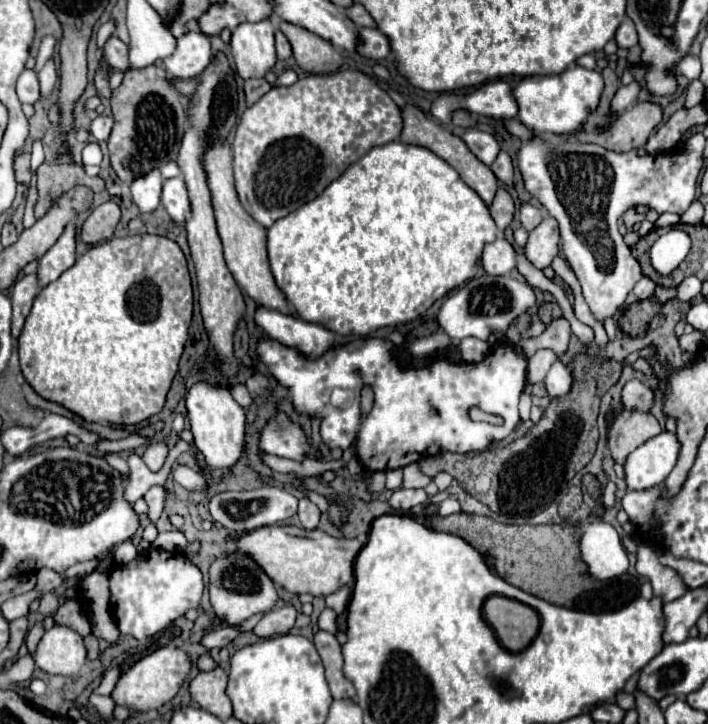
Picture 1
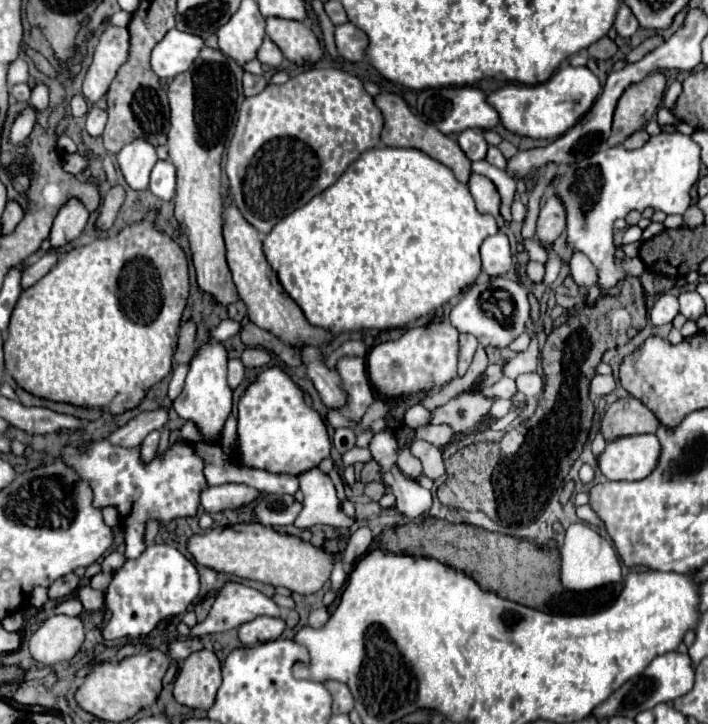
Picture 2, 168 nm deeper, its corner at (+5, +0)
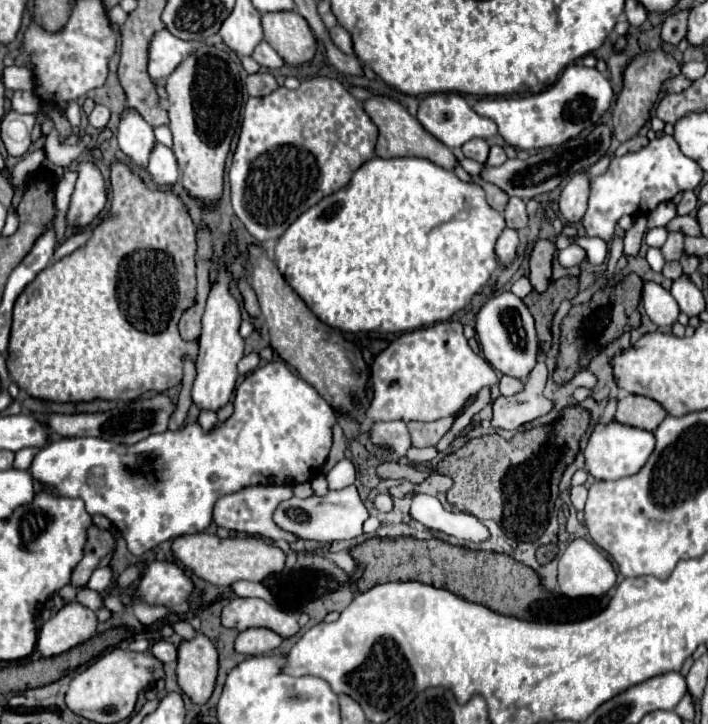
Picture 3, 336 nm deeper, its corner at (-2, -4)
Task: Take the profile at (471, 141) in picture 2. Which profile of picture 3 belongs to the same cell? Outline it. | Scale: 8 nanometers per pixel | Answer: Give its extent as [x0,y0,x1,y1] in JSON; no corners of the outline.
[463,137,489,163]

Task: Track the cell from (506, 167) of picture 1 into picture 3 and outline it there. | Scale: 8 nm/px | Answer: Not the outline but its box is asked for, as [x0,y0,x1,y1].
[487,145,507,167]

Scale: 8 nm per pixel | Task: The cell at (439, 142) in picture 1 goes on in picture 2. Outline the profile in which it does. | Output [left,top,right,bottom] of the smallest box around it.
[374,93,470,183]

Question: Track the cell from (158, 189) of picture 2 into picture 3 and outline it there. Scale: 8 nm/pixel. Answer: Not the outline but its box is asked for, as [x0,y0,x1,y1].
[147,143,179,185]

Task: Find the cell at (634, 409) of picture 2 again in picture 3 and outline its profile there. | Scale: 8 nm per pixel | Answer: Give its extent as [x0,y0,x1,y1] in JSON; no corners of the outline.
[615,395,667,431]

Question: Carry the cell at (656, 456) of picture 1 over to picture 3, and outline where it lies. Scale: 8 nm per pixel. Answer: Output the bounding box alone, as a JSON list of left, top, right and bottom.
[583,421,655,481]

